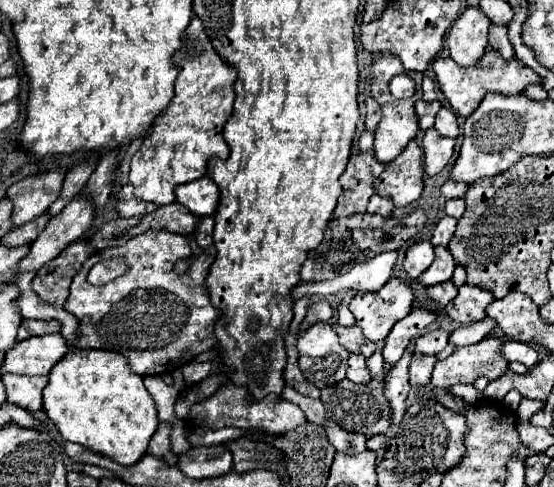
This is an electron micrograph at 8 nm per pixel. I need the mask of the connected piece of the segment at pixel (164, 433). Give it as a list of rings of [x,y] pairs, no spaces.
[[[161,421],[159,423],[155,435],[149,441],[148,453],[165,459],[168,465],[175,465],[177,463],[177,457],[171,451],[171,429],[173,429],[173,423],[169,423],[169,421]]]

